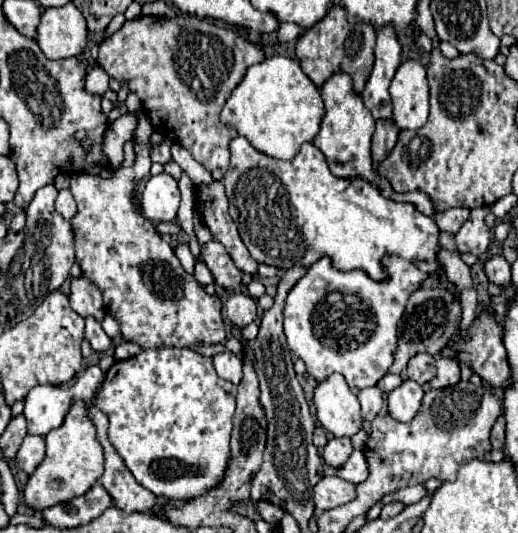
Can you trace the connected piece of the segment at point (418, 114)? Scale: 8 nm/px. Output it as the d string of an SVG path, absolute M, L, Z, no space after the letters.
M403 63L391 81L389 93L393 99L395 125L399 129L419 129L427 123L429 87L421 63Z

